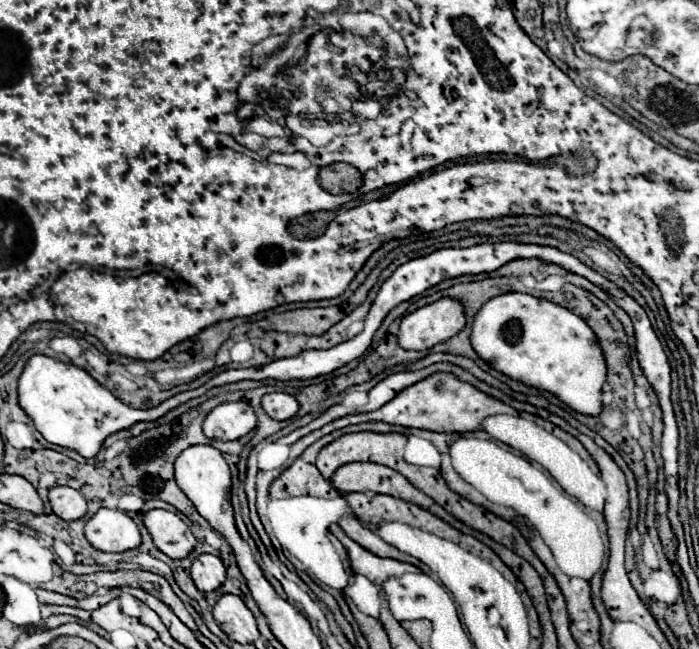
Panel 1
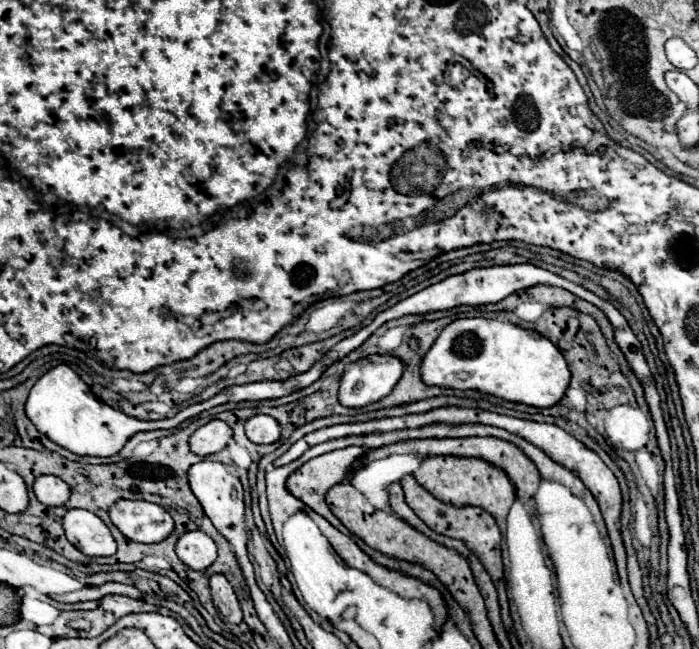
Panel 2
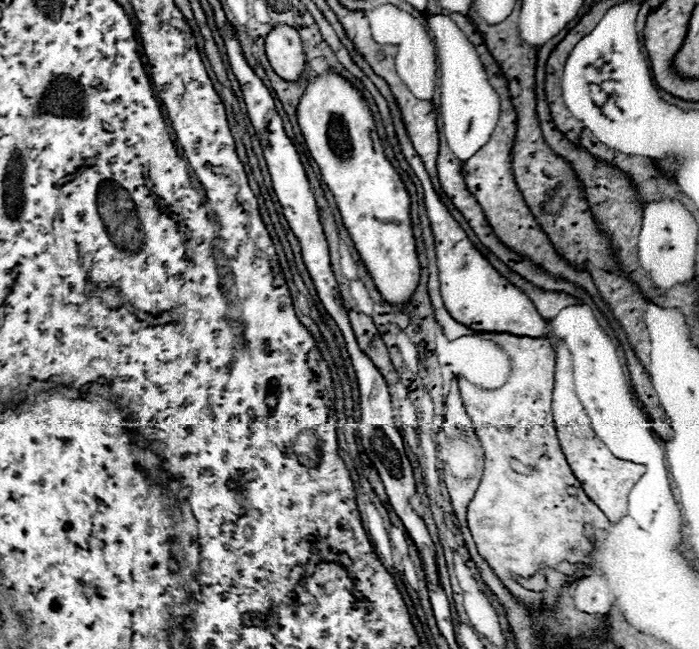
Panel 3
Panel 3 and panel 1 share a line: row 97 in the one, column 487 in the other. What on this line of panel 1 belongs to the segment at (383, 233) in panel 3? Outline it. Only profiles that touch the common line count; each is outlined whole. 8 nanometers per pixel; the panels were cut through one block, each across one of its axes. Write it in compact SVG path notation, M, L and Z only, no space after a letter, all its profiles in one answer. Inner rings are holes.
M522 292L500 294L476 314L470 342L476 354L498 372L552 392L580 414L598 416L602 412L606 360L592 328L568 308Z

